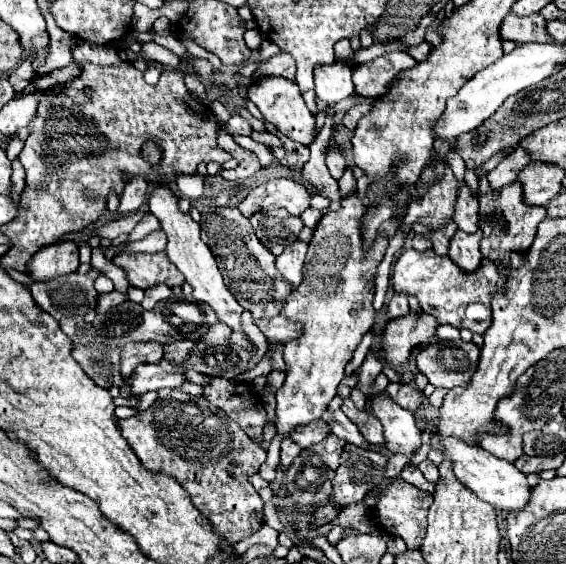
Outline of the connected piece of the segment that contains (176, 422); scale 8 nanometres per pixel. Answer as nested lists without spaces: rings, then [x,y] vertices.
[[[171,390],[167,398],[157,398],[145,412],[139,412],[127,420],[119,420],[119,428],[141,464],[151,472],[165,472],[173,476],[191,494],[193,506],[211,522],[215,534],[223,536],[227,544],[233,546],[261,528],[263,500],[251,486],[249,476],[259,472],[267,452],[249,440],[247,434],[231,418],[227,418],[223,410],[211,406],[205,398],[187,396],[183,390]]]

